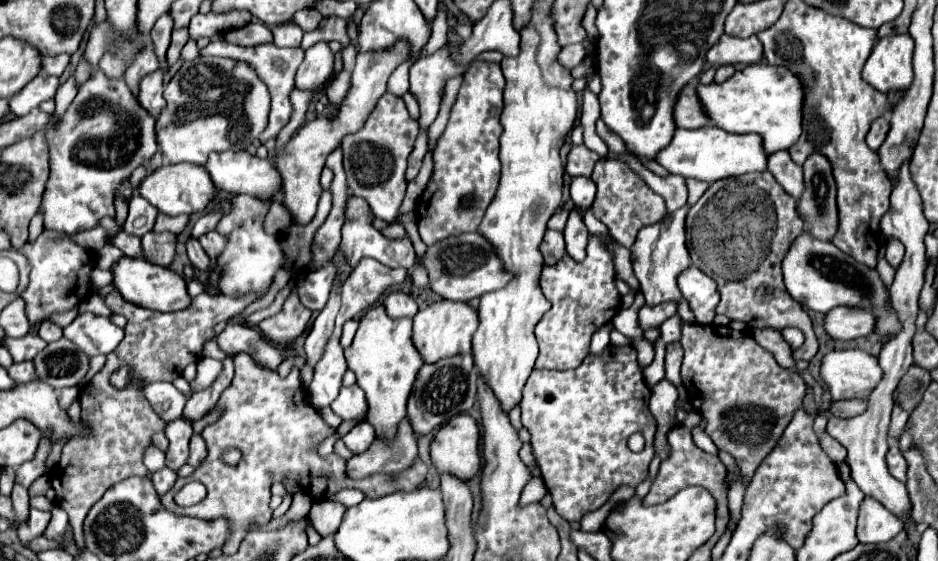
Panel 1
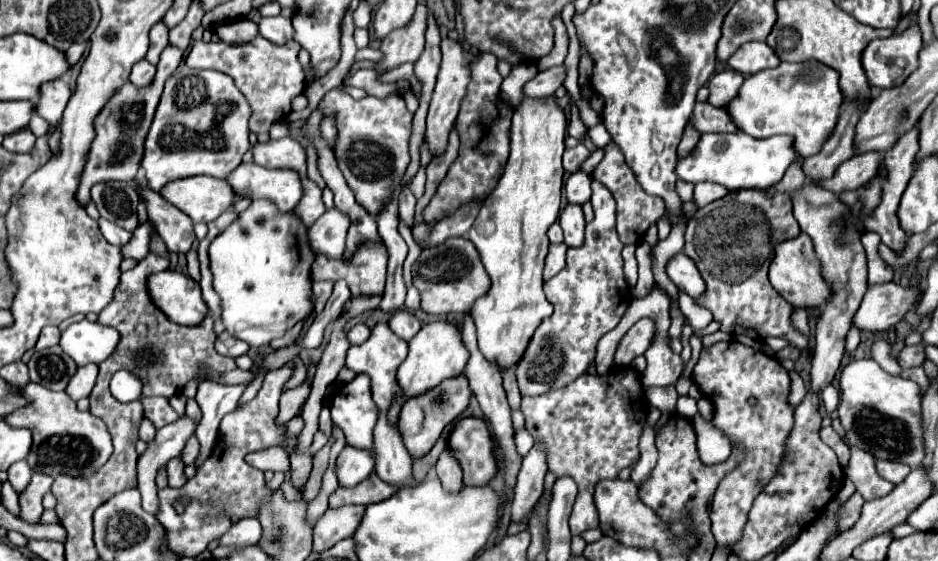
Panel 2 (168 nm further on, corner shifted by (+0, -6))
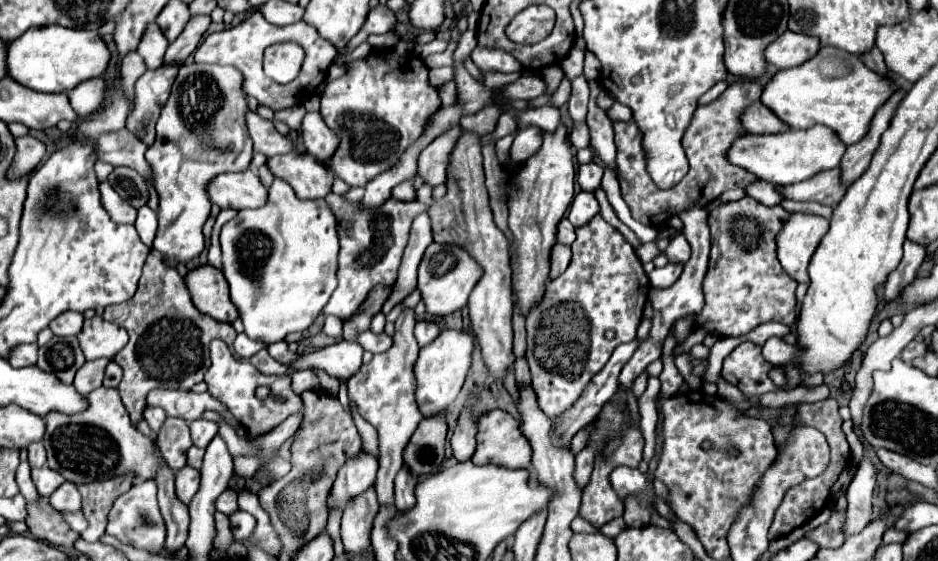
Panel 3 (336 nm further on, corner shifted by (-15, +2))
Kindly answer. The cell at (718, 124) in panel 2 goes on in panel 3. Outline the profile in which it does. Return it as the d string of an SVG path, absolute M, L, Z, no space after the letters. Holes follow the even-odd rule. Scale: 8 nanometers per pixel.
M763 102L751 104L743 112L741 122L749 134L779 134L779 132L789 130L789 126L785 122L781 122Z

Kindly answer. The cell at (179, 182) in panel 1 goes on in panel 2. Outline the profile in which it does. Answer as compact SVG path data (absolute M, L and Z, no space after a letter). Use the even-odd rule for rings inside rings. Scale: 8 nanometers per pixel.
M188 176L168 182L160 196L188 214L194 224L212 222L222 212L226 212L232 204L232 188L218 178L212 176Z

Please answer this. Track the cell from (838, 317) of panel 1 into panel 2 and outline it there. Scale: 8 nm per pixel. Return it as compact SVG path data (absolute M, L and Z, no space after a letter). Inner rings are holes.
M894 282L870 286L852 318L852 324L858 330L884 332L900 322L900 314L912 306L912 298L916 298L918 292L920 288L900 286Z

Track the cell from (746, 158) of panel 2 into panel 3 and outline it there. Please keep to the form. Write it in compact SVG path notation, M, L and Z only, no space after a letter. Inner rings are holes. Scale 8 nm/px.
M813 126L809 130L789 130L783 134L767 134L767 136L745 134L743 138L735 140L735 146L731 146L727 156L731 164L749 170L757 178L777 186L785 186L785 184L809 180L823 170L837 168L843 154L845 154L845 144L831 128Z

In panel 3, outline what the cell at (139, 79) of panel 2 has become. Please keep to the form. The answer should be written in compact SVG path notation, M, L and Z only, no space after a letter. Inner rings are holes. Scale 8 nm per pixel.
M151 22L151 24L147 26L147 30L145 30L139 46L137 46L137 52L145 58L147 68L155 70L155 68L159 68L159 66L163 64L163 56L165 56L167 44L169 44L169 42L167 42L167 38L163 36L161 28L159 28L155 22Z

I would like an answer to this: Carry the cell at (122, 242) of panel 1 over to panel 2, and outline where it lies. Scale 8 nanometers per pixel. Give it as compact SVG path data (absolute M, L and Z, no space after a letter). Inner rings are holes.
M100 218L98 224L100 224L100 230L102 230L104 238L106 238L110 244L114 244L114 246L124 246L124 244L128 244L130 238L132 238L132 232L116 226L114 222L108 222L108 220Z

